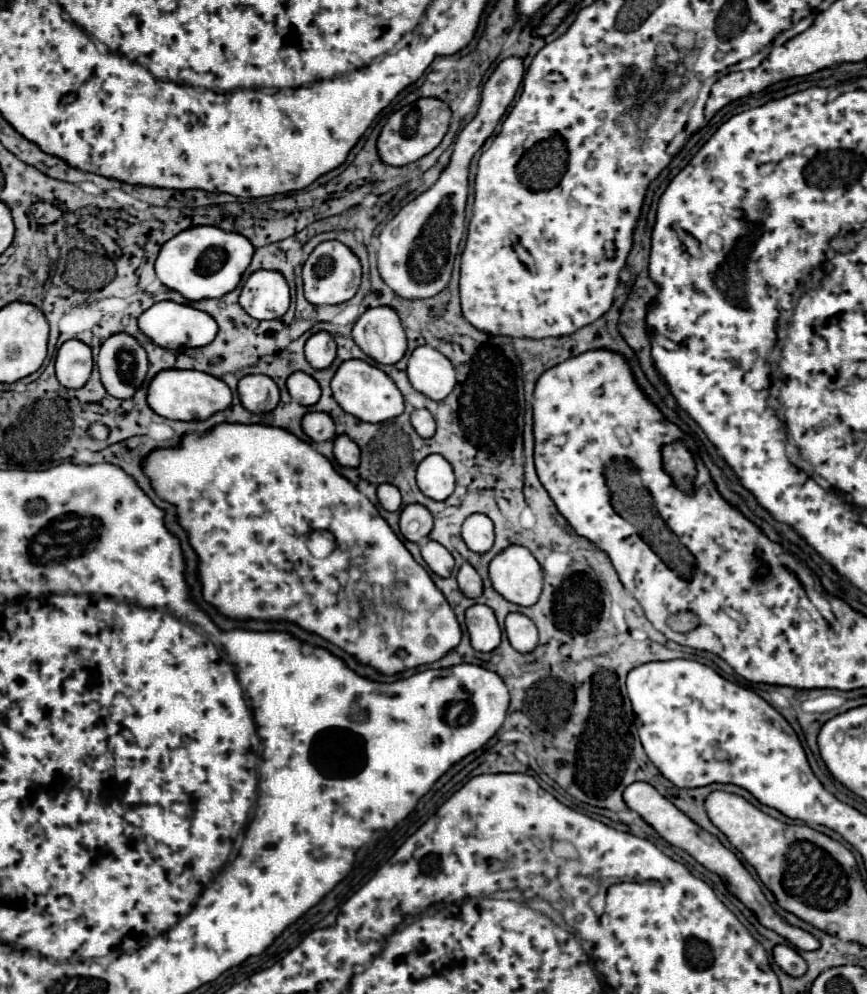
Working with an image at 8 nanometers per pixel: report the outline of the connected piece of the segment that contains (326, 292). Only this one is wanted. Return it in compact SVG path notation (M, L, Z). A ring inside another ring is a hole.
M341 241L319 243L303 265L303 289L305 297L313 305L337 305L349 301L361 283L361 261L359 257Z

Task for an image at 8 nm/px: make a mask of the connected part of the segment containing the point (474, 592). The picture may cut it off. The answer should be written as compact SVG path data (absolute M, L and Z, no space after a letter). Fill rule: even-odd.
M463 563L459 573L457 573L457 581L459 581L459 587L463 591L465 597L479 597L483 593L483 581L479 577L479 573L469 565L469 563Z

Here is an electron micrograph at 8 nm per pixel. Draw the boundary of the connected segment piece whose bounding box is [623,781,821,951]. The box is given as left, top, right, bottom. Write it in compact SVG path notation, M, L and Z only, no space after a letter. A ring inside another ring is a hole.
M643 781L631 783L631 785L625 789L623 799L625 799L627 807L633 809L637 815L641 815L643 821L647 821L665 841L669 841L671 845L675 845L675 847L679 847L679 849L685 849L697 863L701 863L705 869L717 873L717 875L723 879L723 883L727 885L727 889L729 889L745 907L749 907L749 909L757 915L757 919L759 919L759 923L761 923L763 927L773 929L775 933L779 933L781 937L785 937L785 939L787 939L793 947L797 947L797 949L803 949L803 951L819 949L821 943L819 943L809 931L789 925L787 921L783 921L783 919L775 913L775 909L771 907L771 903L765 899L759 883L751 877L751 873L743 867L743 863L735 857L733 851L729 851L729 849L727 849L717 837L713 837L711 833L705 833L705 829L701 829L695 821L689 821L689 817L685 817L685 813L681 813L681 811L679 811L669 799L665 799L653 785L643 783Z

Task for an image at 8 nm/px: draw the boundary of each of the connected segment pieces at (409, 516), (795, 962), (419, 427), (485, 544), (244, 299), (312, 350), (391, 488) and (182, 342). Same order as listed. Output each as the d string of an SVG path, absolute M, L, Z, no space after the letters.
M421 503L407 505L401 511L399 527L401 527L401 535L405 539L415 541L415 543L421 543L419 539L425 539L431 533L431 529L433 529L433 515Z
M775 945L773 959L791 977L801 977L805 973L805 969L807 969L805 959L789 945Z
M415 409L411 413L411 425L421 437L431 437L435 433L435 419L427 409Z
M473 513L465 519L461 537L469 549L473 549L475 553L485 553L493 547L493 541L495 541L493 521L487 515Z
M255 271L241 287L239 305L255 319L277 319L289 309L289 285L277 271Z
M319 331L315 335L311 335L305 343L305 355L307 361L315 367L315 369L325 369L333 363L337 353L337 345L333 335L329 335L327 331Z
M381 483L377 487L377 497L379 497L379 503L387 511L399 511L399 507L401 507L401 493L399 493L399 489L395 485Z
M159 301L153 307L149 307L139 317L139 329L151 337L157 345L165 349L179 349L179 347L203 347L209 345L217 335L217 321L191 305L181 305L175 301Z

